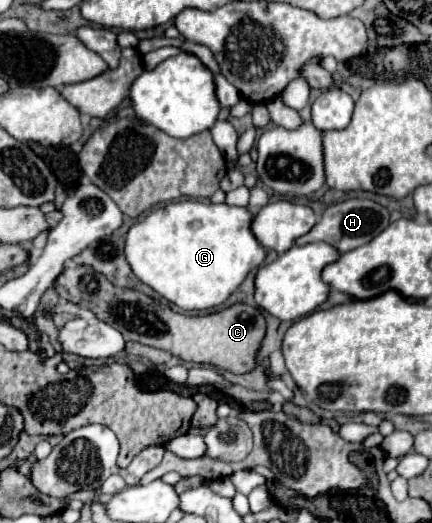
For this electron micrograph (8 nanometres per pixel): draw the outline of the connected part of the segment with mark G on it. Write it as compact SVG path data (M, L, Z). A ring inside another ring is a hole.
M196 199L172 201L156 211L148 213L140 223L132 225L126 235L126 259L134 275L150 285L164 299L172 301L184 311L204 311L222 305L246 279L246 275L258 269L266 257L266 249L254 237L250 223L254 215L248 207L232 207L226 203L204 203Z

